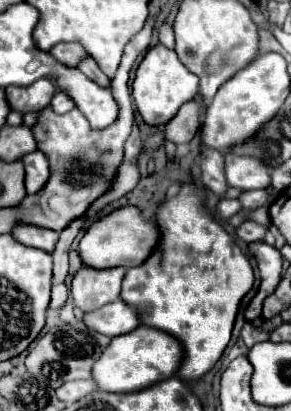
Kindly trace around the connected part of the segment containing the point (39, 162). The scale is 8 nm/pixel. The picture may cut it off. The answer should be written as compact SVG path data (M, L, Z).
M34 151L34 153L28 153L26 157L22 157L22 161L26 167L26 191L30 195L34 195L46 185L48 177L50 177L48 157L42 155L40 151Z

